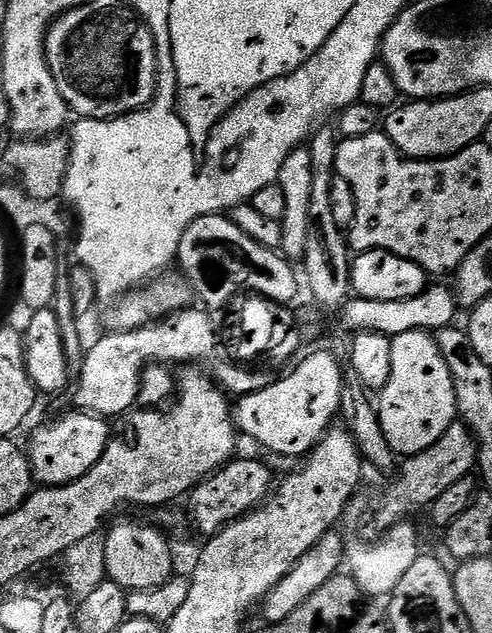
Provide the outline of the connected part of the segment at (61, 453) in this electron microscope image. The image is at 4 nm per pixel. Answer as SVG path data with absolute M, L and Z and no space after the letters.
M79 409L73 412L73 415L64 415L38 428L32 435L32 444L27 444L28 459L32 463L32 474L37 484L62 487L65 483L73 483L104 455L110 438L109 420Z

